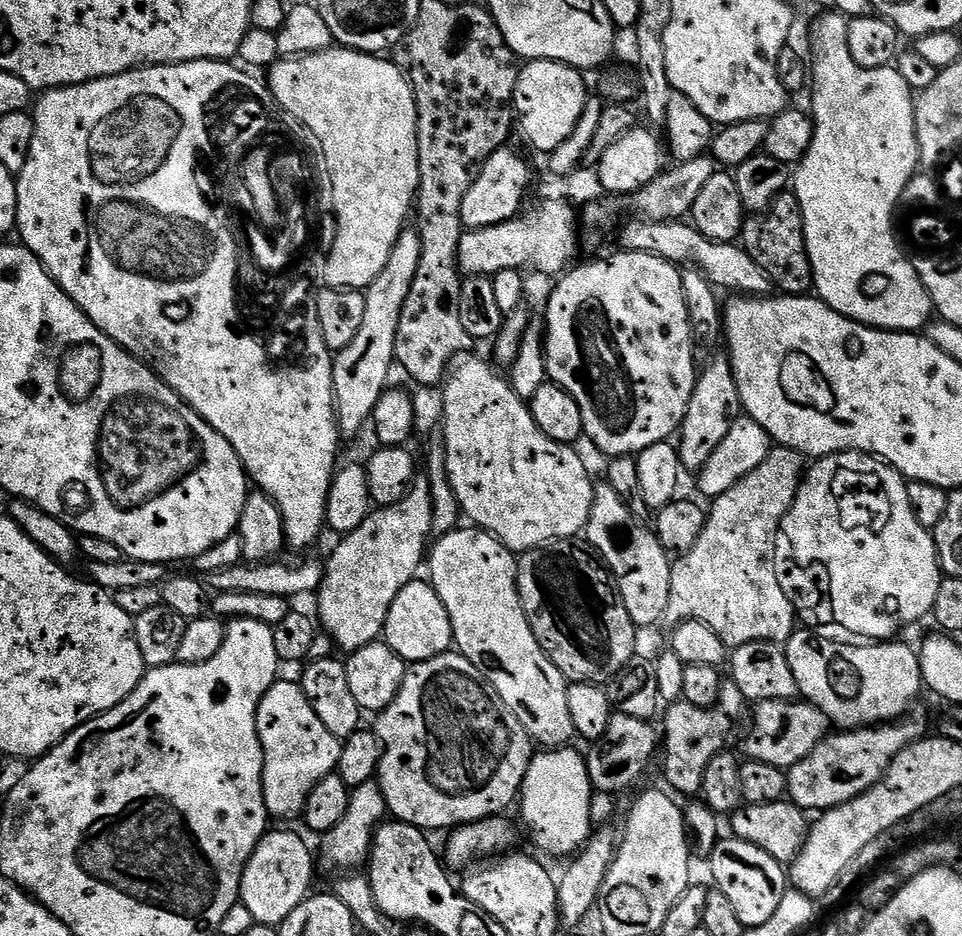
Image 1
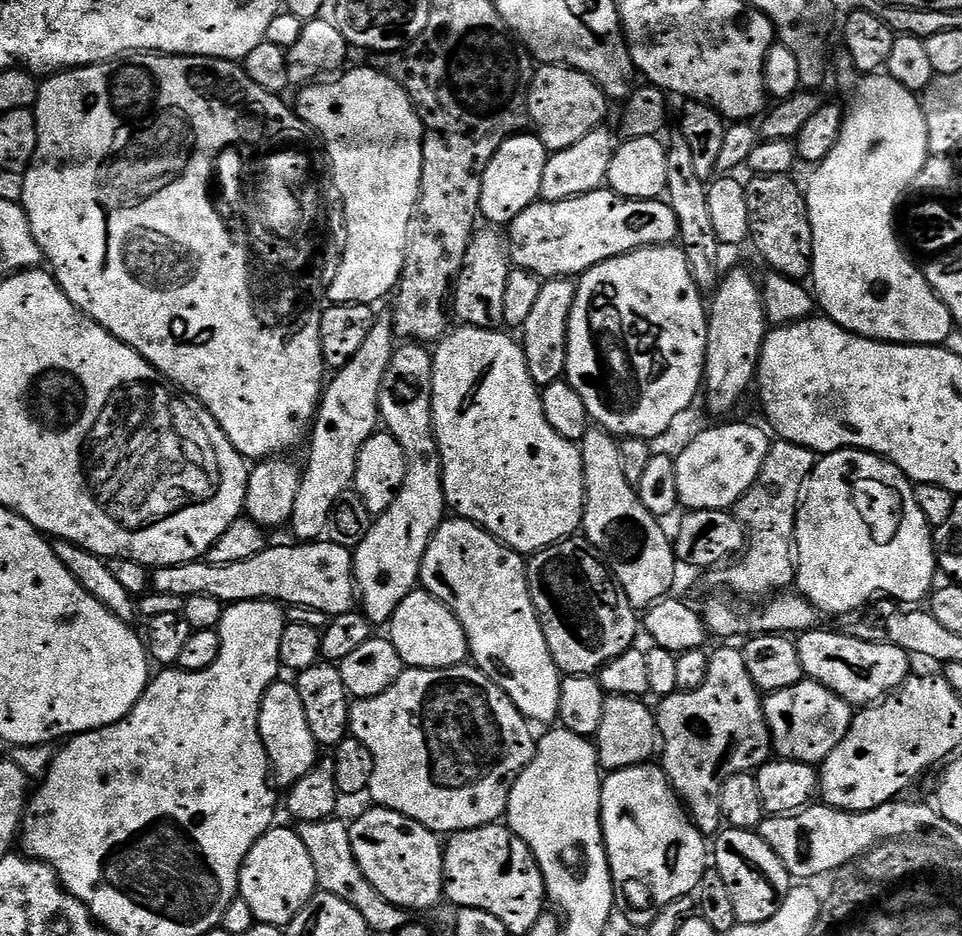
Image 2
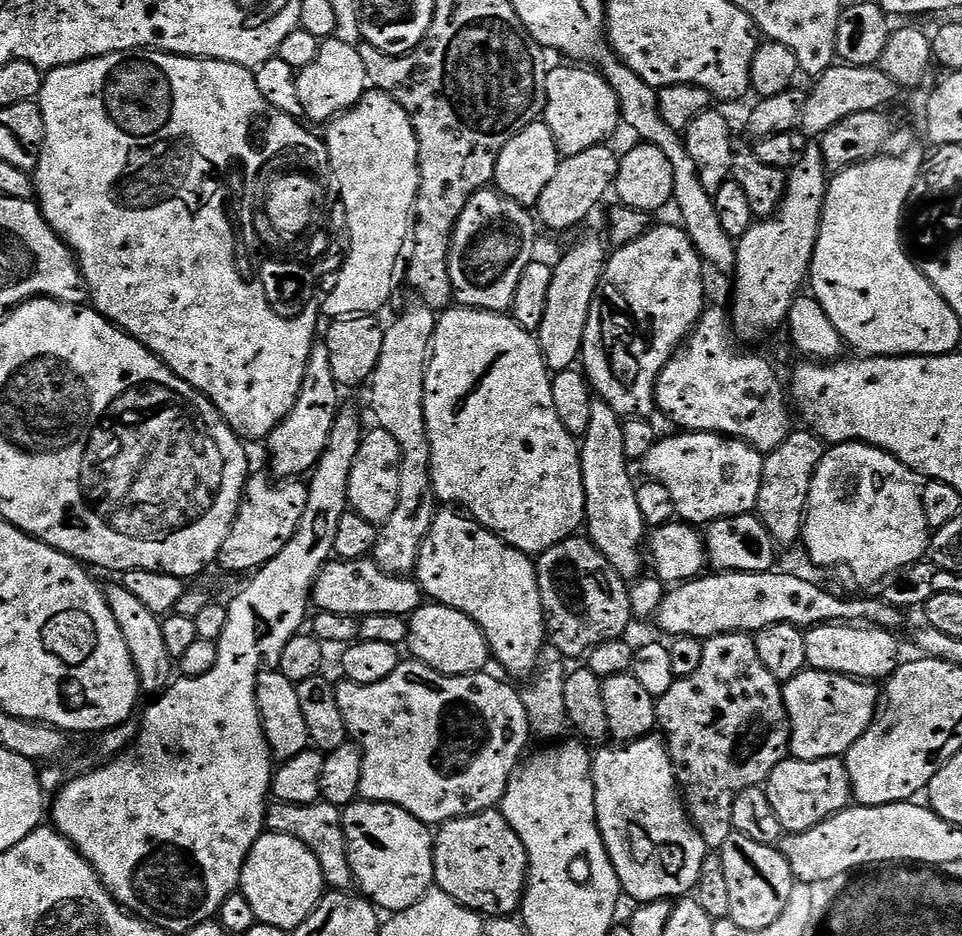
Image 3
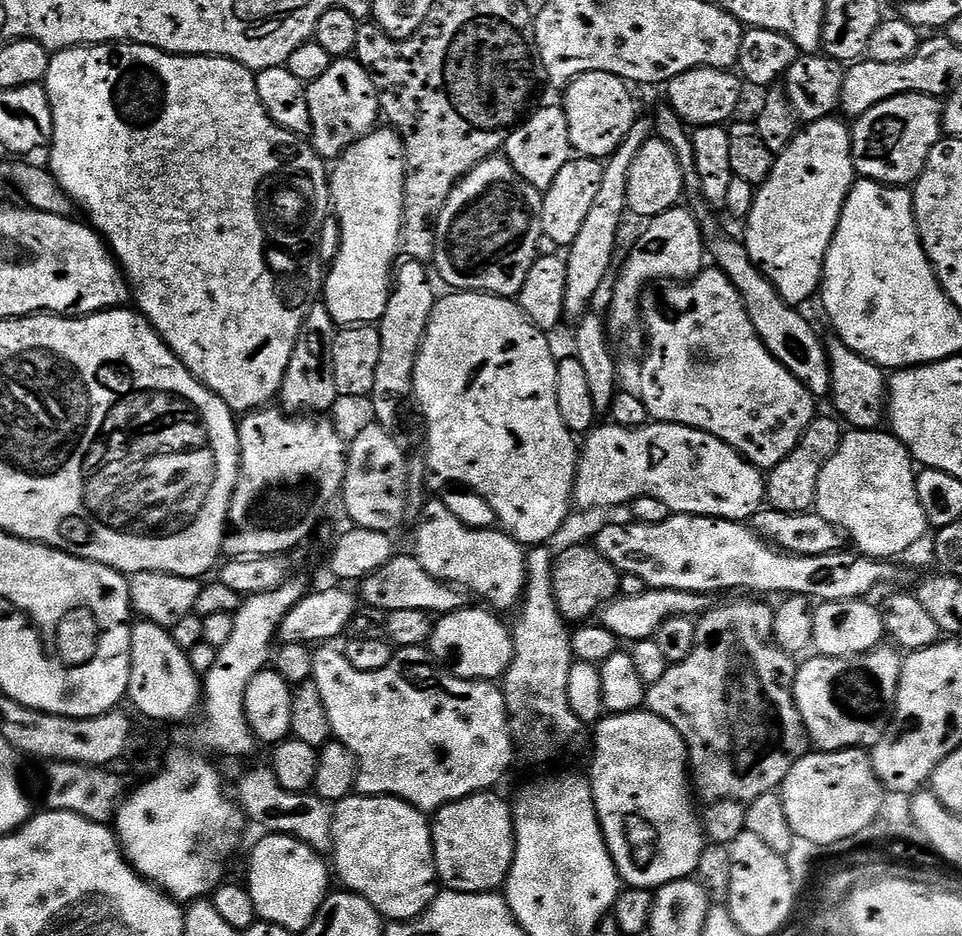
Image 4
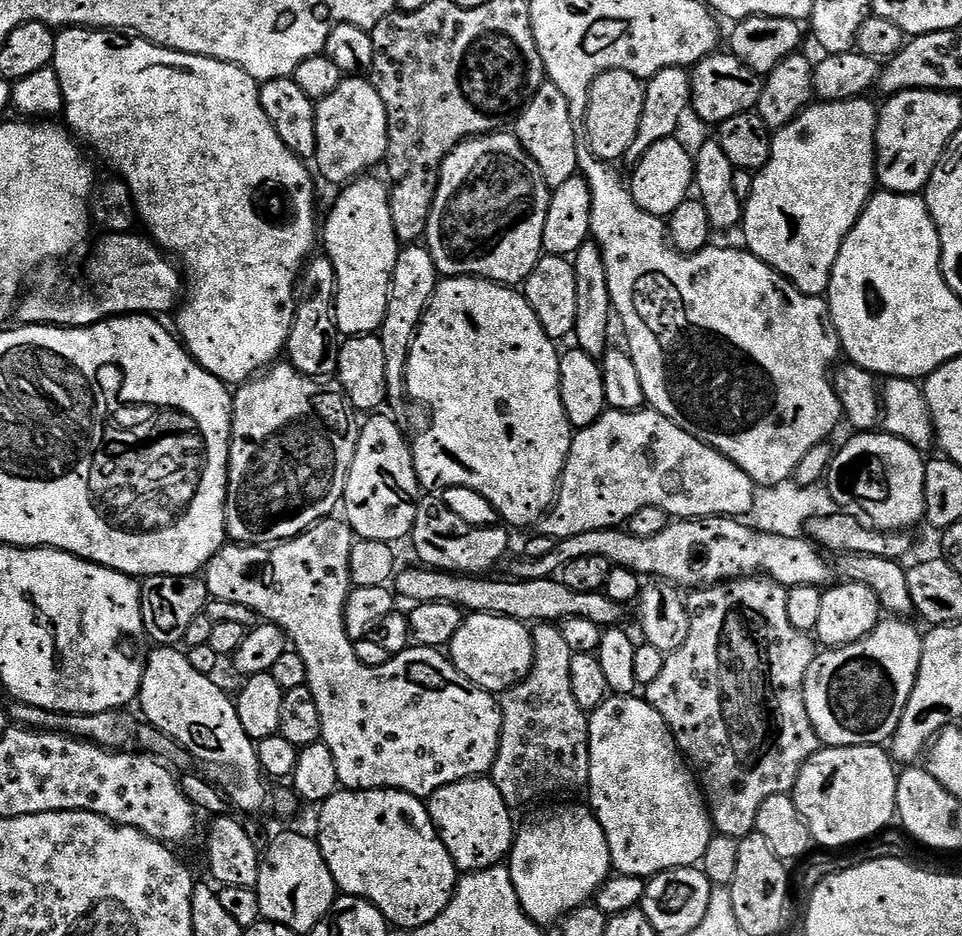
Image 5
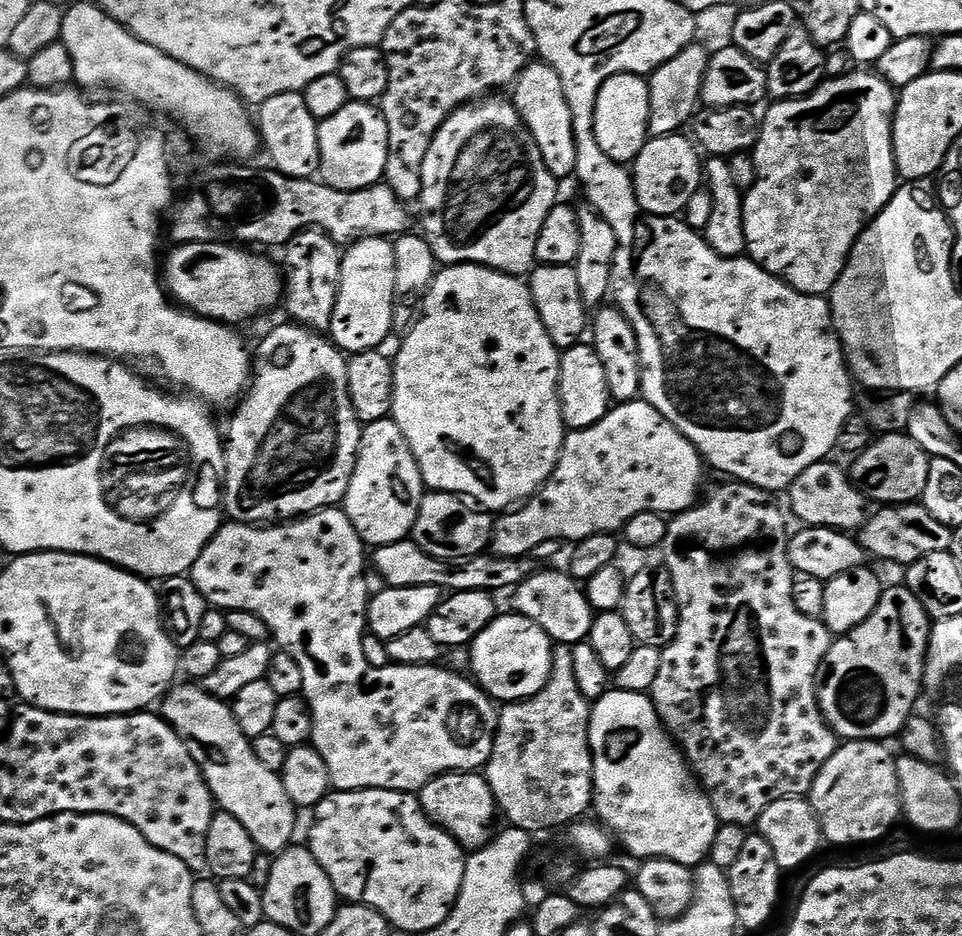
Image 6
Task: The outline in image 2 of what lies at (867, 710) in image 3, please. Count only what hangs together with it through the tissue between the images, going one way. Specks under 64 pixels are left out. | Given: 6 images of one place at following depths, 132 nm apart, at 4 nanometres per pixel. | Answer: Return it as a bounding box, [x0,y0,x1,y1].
[763,680,853,766]

